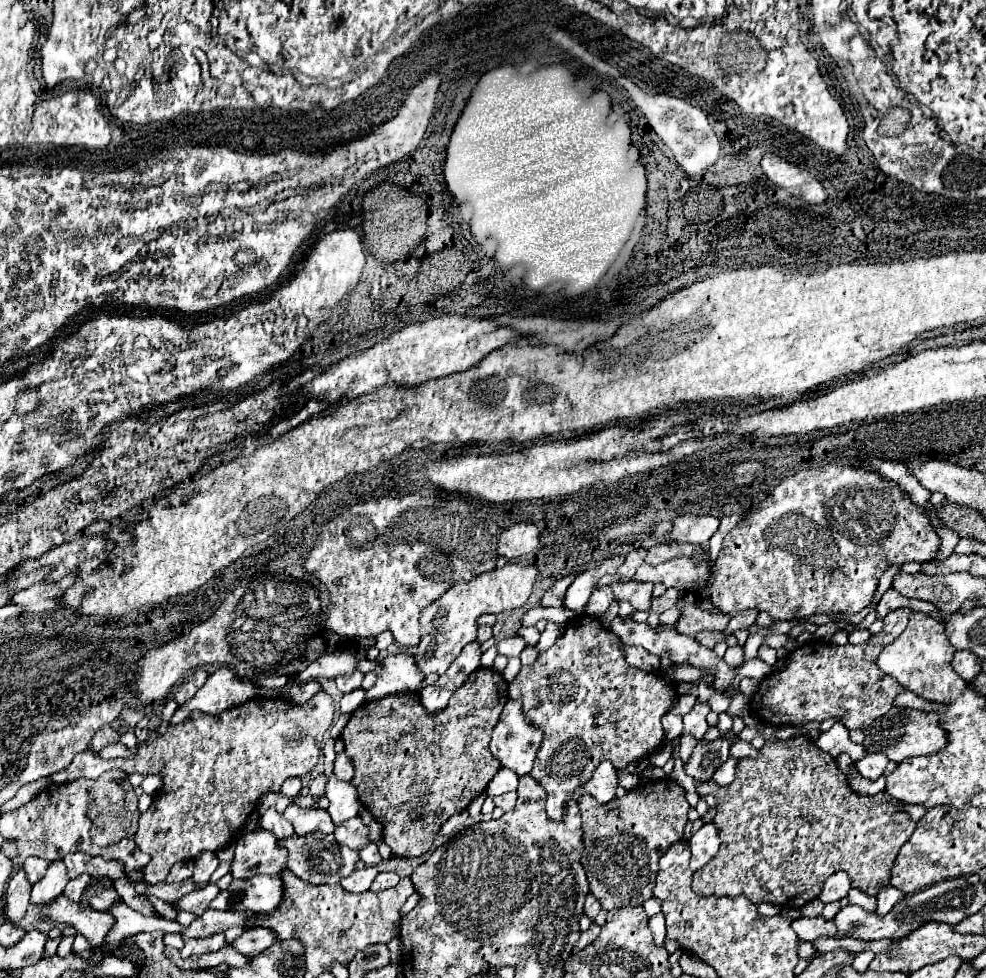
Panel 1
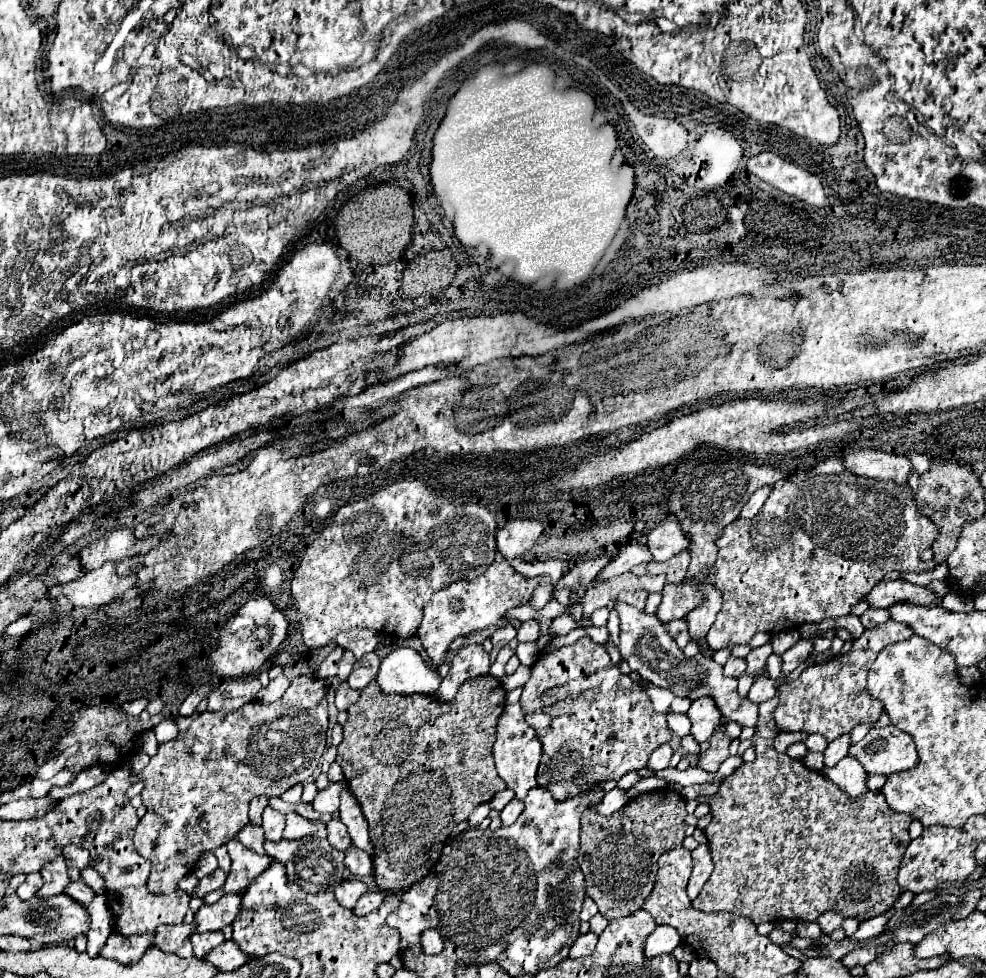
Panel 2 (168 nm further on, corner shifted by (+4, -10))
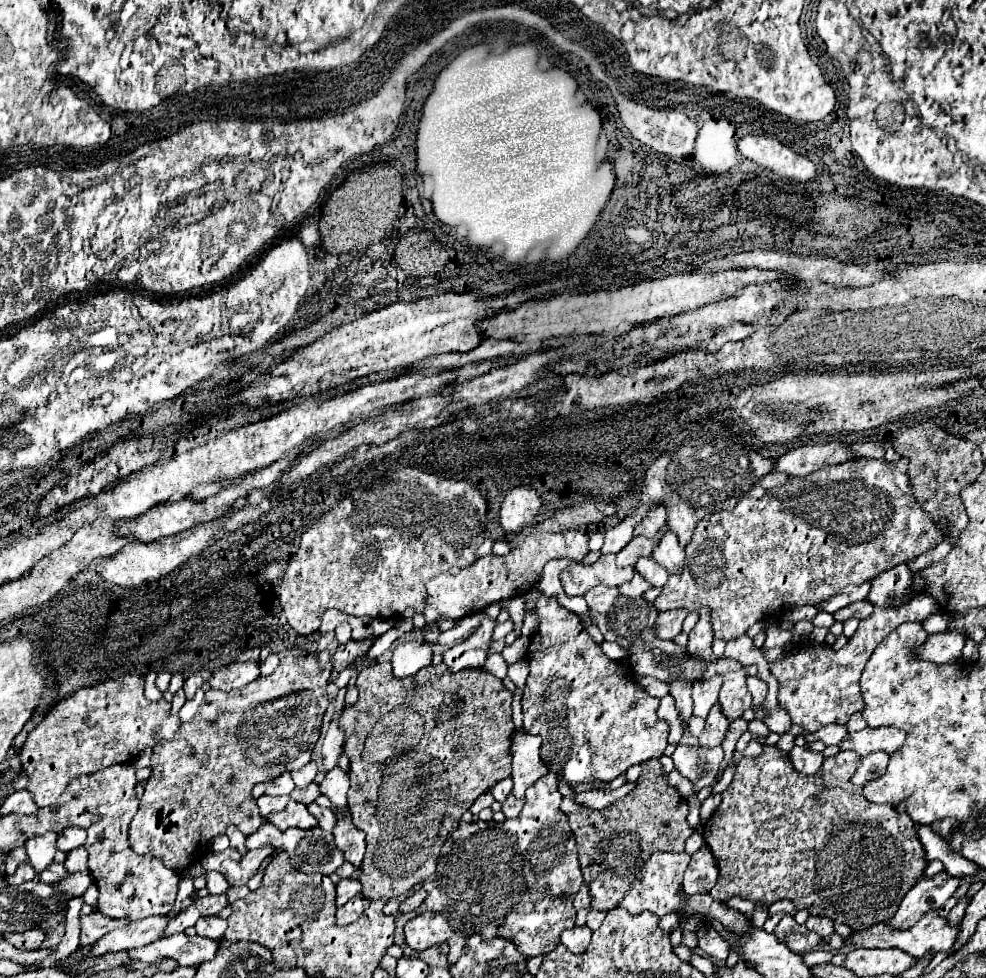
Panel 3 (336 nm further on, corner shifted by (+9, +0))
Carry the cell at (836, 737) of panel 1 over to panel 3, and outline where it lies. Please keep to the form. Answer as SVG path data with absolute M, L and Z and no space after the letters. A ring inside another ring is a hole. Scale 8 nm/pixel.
M828 724L826 728L822 728L822 730L814 732L814 734L804 734L804 738L806 738L808 742L812 742L812 740L822 740L826 746L840 744L846 736L848 736L848 730L846 730L846 726L842 726L842 724Z

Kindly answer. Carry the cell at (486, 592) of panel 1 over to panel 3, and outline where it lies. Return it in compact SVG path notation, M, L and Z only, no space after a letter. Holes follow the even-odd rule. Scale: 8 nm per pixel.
M578 530L568 532L538 532L528 536L520 546L516 546L506 556L484 556L476 560L472 566L464 570L448 570L436 578L432 578L426 586L428 598L424 606L424 618L426 626L436 626L440 618L460 620L464 616L470 616L474 612L482 612L492 602L506 600L508 596L522 596L526 594L540 578L540 572L548 560L554 558L570 558L570 560L582 560L588 552L588 536Z

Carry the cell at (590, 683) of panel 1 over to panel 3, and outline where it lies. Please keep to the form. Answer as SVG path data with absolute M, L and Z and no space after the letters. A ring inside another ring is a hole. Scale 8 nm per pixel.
M540 596L534 610L542 614L544 610L544 628L532 634L528 648L530 674L524 686L522 696L522 714L524 728L530 734L542 738L540 756L546 768L560 776L568 786L586 784L592 780L614 780L620 772L628 770L634 764L660 758L668 746L668 722L656 716L658 698L648 696L632 678L632 674L616 660L610 660L600 646L590 638L590 634L580 624L580 618L564 608L556 608L558 602L552 596Z

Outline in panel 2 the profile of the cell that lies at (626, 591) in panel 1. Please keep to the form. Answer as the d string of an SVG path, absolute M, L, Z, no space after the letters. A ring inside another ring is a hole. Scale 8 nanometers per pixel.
M637 590L637 592L625 592L625 594L621 594L619 600L623 600L623 602L627 602L627 604L631 604L631 606L643 610L643 608L645 608L645 600L647 600L647 596L649 596L649 592L645 592L645 590Z

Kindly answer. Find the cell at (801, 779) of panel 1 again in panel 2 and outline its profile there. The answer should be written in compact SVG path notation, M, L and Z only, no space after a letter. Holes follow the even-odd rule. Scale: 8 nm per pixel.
M753 736L751 740L753 740L753 746L757 748L757 758L753 762L749 762L749 764L741 764L735 770L733 776L725 778L721 782L721 788L719 788L719 792L715 796L699 798L701 802L709 802L711 804L713 820L705 828L705 836L709 840L709 848L711 848L715 870L713 870L713 874L709 878L709 884L705 884L701 894L693 900L693 908L705 910L705 912L735 912L735 914L747 916L753 924L781 922L781 920L797 920L797 922L799 920L809 920L809 922L815 922L829 908L833 908L835 912L841 912L843 918L855 918L855 920L863 922L863 920L869 920L869 918L879 916L879 914L887 912L889 908L893 908L897 898L903 894L901 886L897 884L897 868L899 868L899 864L903 860L905 848L911 842L911 838L909 838L911 818L907 814L891 812L891 808L887 806L885 796L881 796L881 792L865 792L861 798L851 800L837 784L833 784L821 772L809 770L801 760L793 760L785 752L777 752L771 740L765 740L765 738L759 738L759 736Z

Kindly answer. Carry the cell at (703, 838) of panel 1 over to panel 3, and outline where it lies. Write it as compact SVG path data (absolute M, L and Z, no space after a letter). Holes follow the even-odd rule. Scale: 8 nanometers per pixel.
M702 846L692 854L692 860L684 872L684 892L686 894L706 894L718 878L716 870L716 858L708 850L708 846Z

